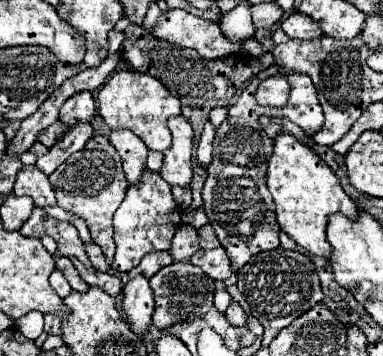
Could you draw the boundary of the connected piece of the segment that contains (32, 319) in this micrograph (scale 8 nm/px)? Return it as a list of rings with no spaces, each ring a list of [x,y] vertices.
[[[29,311],[17,321],[17,329],[27,337],[27,339],[37,339],[43,333],[43,313],[39,311]]]

